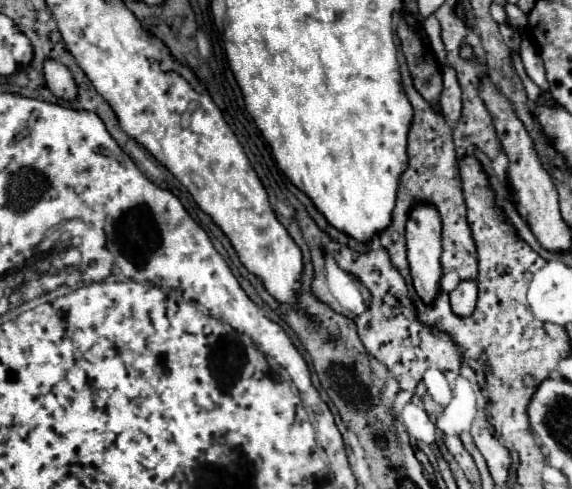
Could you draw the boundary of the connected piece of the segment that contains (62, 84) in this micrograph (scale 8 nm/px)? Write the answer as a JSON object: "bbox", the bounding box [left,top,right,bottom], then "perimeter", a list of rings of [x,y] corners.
{"bbox":[44,61,78,101],"perimeter":[[[46,61],[44,75],[50,91],[64,101],[76,101],[78,87],[74,85],[74,79],[70,77],[70,71],[66,65],[58,65],[58,61]]]}

